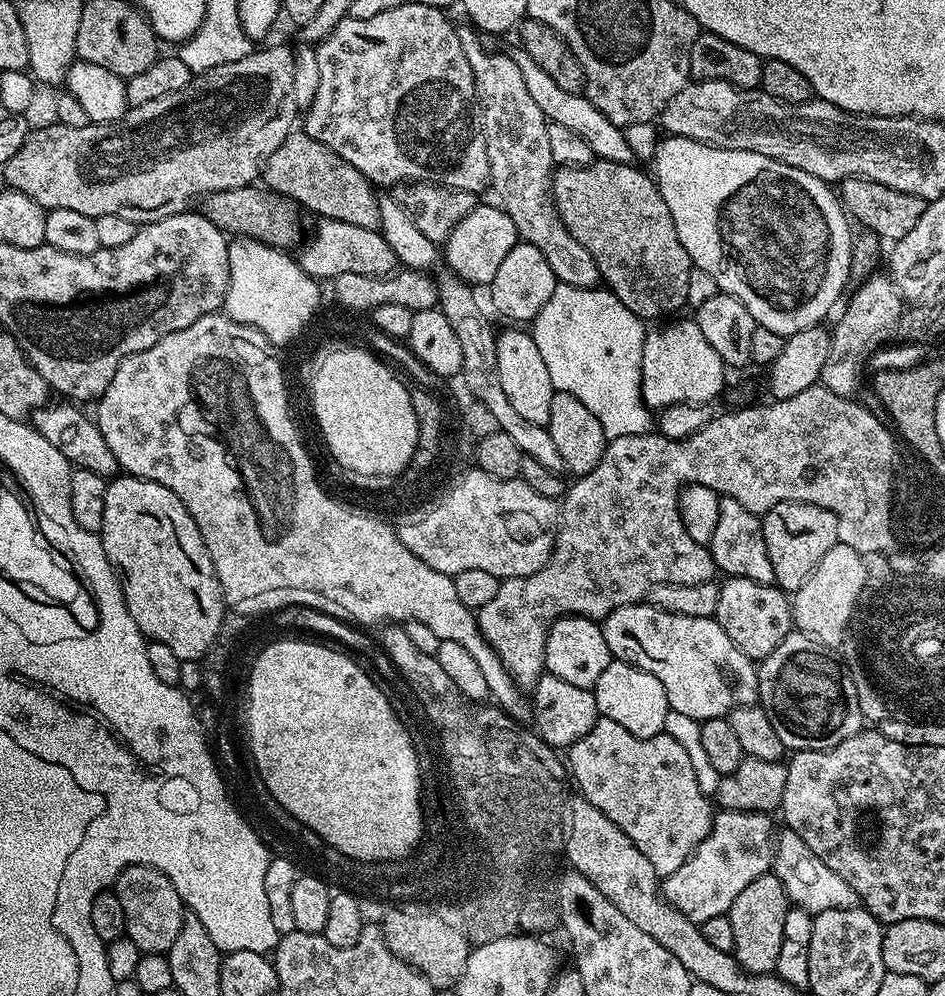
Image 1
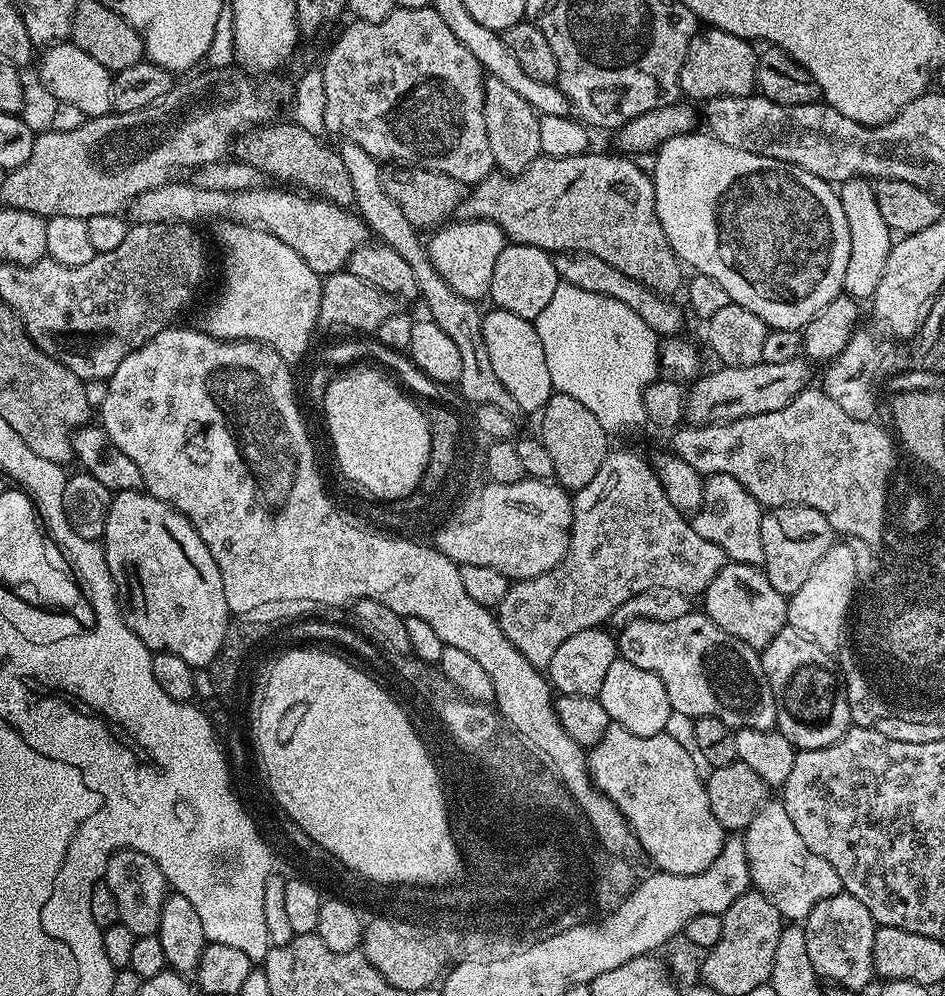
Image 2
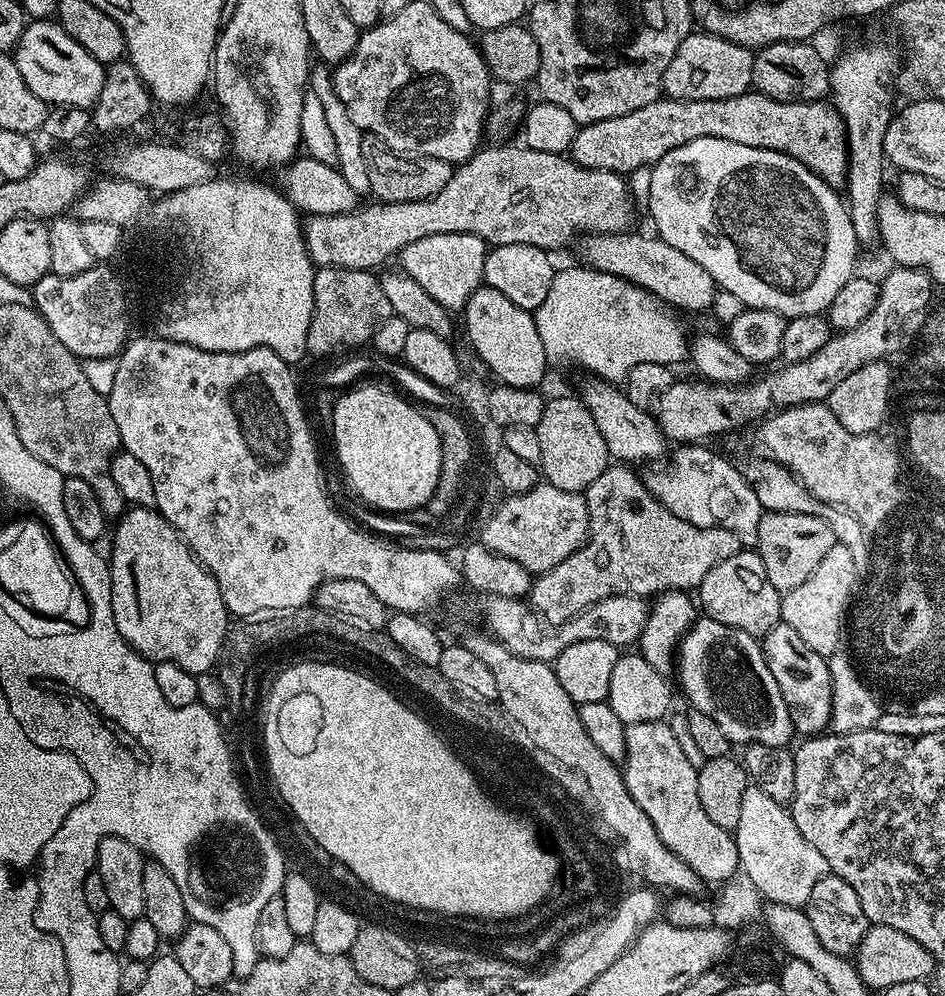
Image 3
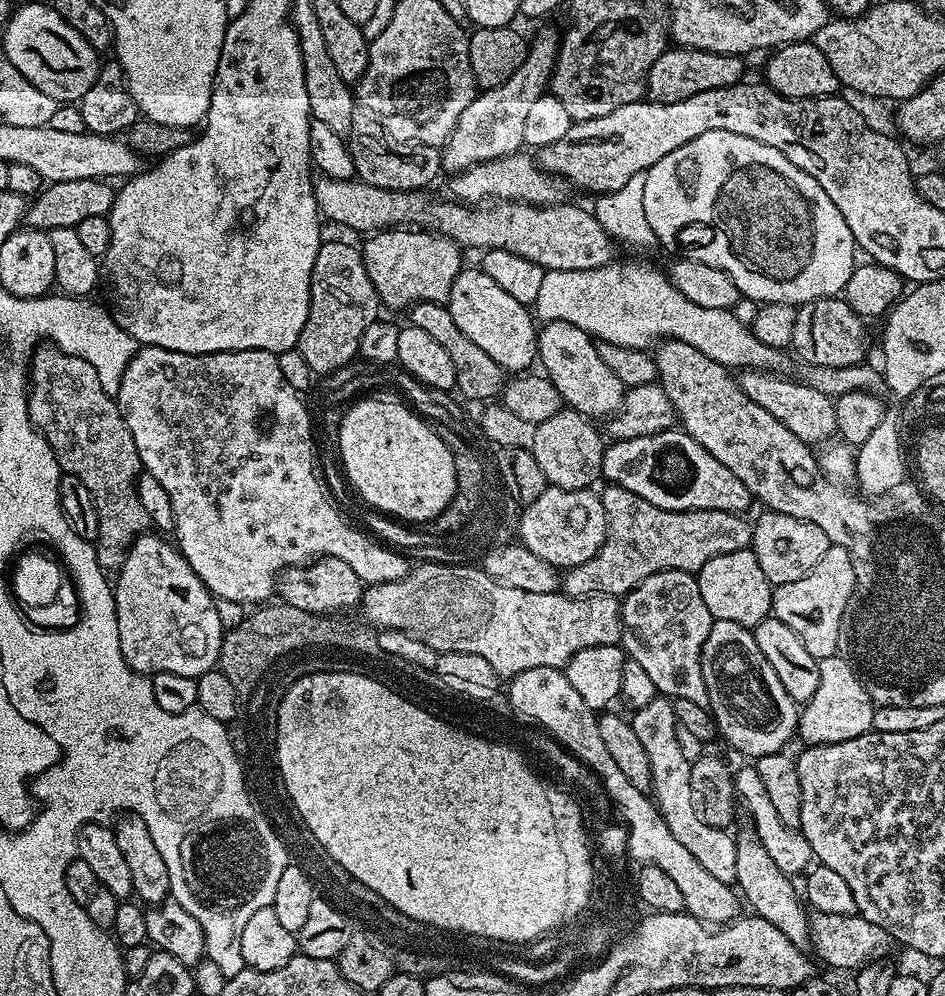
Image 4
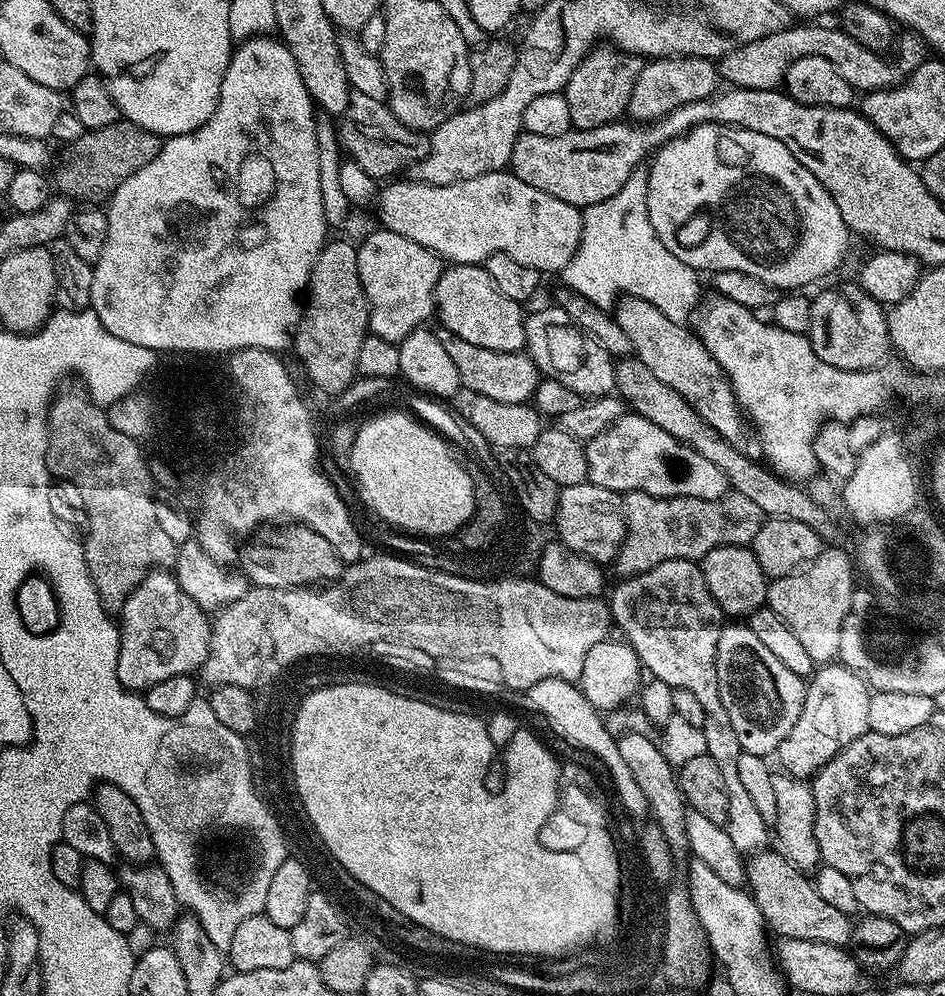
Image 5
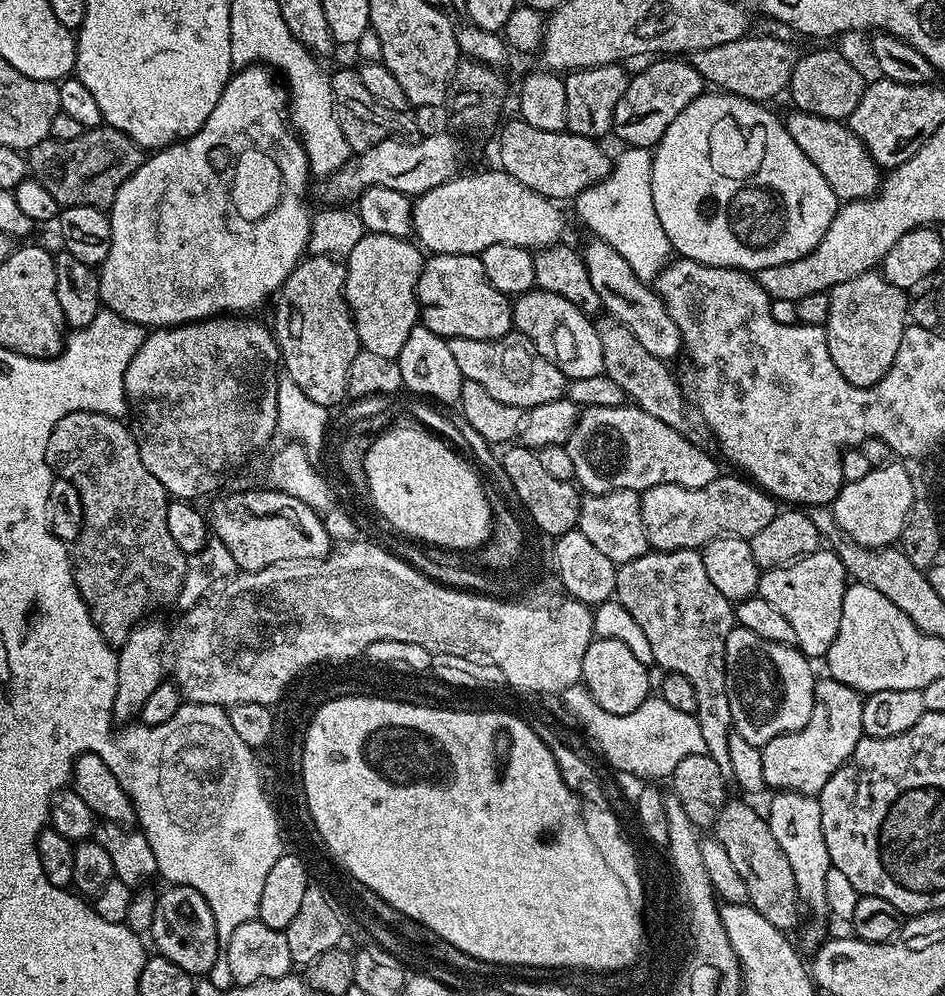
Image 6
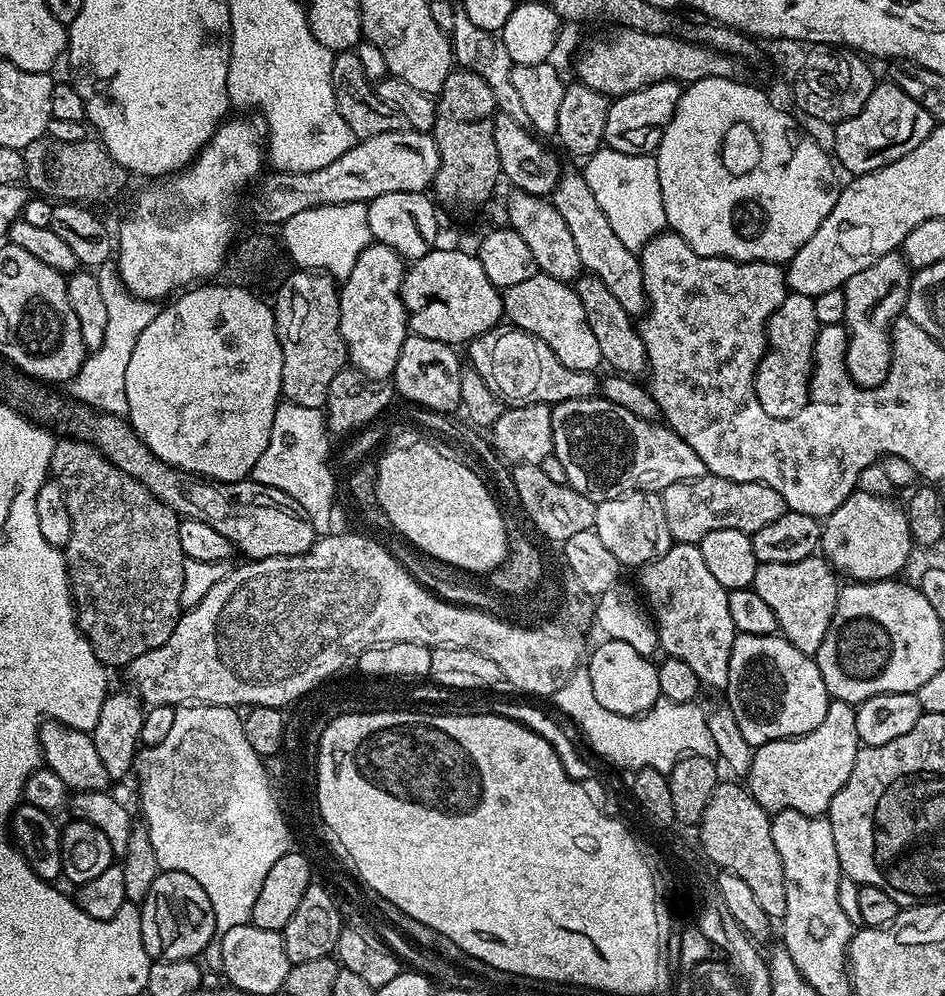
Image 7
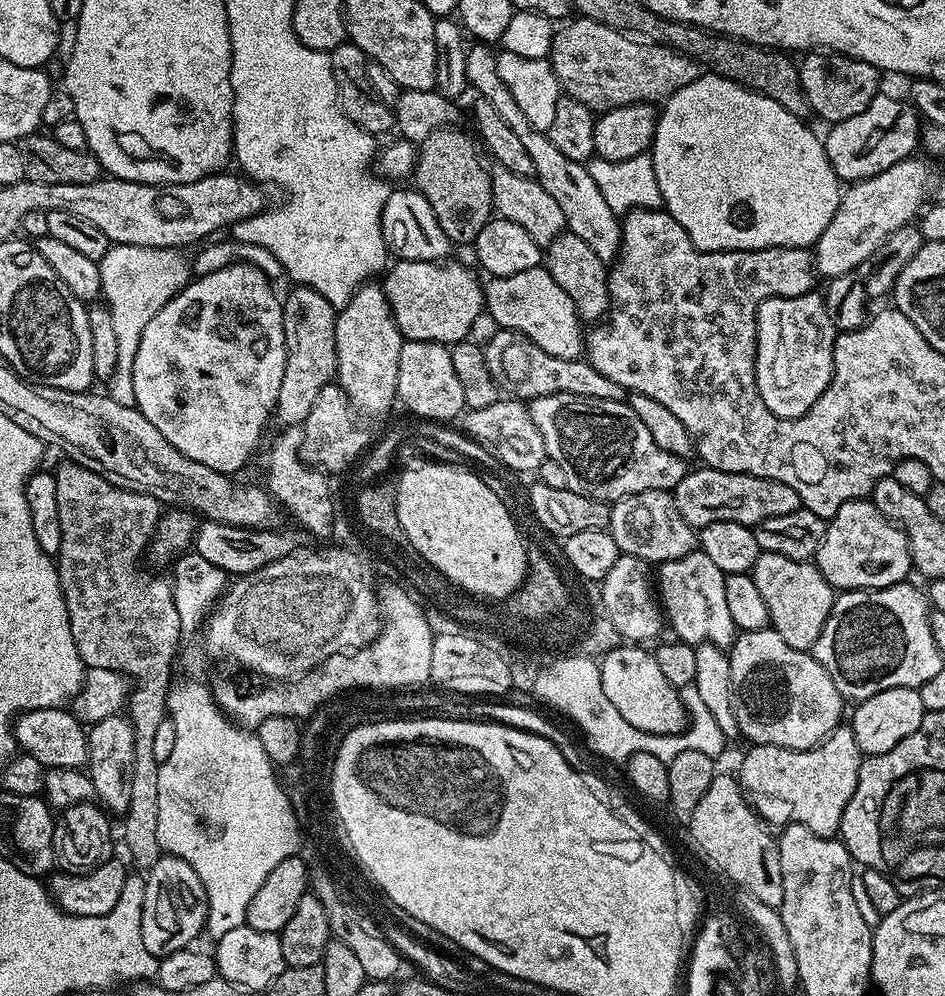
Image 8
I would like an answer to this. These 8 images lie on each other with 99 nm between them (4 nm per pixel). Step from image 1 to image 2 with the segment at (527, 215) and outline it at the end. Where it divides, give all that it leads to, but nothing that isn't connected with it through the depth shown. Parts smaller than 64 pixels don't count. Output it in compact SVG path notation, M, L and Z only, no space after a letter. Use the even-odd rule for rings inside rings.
M488 76L484 81L484 117L486 118L486 134L490 138L490 154L492 163L505 174L515 174L528 167L531 160L541 155L538 142L538 122L540 116L506 82L497 76ZM562 252L555 257L555 261L556 269L563 283L578 286L578 290L590 290L594 294L614 298L618 302L630 306L630 310L634 310L634 314L638 314L638 318L642 318L642 322L646 322L646 326L650 326L650 330L654 330L657 337L672 338L679 333L676 332L680 328L679 306L671 304L673 302L671 299L658 295L642 282L622 274L622 270L614 270L614 266L610 266L610 262L602 262L602 258L594 258L594 254L585 252Z

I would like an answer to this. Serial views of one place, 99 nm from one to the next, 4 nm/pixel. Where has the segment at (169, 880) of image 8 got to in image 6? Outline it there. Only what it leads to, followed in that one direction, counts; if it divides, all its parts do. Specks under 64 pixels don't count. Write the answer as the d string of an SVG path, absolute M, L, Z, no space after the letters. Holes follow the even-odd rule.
M169 885L157 895L154 922L149 932L157 953L186 970L194 978L210 971L220 958L220 943L217 936L212 907L205 896L193 887Z

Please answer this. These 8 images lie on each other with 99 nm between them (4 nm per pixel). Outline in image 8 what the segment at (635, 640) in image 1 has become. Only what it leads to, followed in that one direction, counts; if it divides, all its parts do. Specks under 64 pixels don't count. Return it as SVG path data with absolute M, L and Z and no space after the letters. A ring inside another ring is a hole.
M772 627L740 632L732 641L728 661L734 718L740 727L740 736L748 739L748 742L792 748L796 752L802 752L805 748L815 748L821 744L841 723L840 711L846 707L846 701L835 688L830 674L822 670L811 651L803 652L794 650L794 646L786 646L782 634L775 632Z

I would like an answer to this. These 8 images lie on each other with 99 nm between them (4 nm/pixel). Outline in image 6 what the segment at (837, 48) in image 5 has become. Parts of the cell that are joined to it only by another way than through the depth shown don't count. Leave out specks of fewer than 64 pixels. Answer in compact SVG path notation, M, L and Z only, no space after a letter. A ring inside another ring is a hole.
M755 34L743 36L741 40L734 42L722 42L722 46L710 46L710 50L698 50L690 56L694 70L702 74L705 85L757 102L772 102L768 100L787 89L797 59L798 52L786 41L779 40L776 36Z

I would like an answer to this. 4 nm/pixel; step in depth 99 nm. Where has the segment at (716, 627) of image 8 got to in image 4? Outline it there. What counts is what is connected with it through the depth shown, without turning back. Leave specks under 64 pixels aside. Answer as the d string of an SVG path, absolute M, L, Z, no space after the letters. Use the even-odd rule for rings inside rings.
M662 570L658 574L650 574L650 578L646 578L642 583L634 590L630 590L620 600L620 614L624 617L624 634L622 637L622 647L626 653L628 660L633 660L642 666L642 669L649 672L649 676L654 686L659 692L659 695L669 698L675 698L681 700L687 698L689 702L698 702L702 705L707 705L708 691L706 690L706 678L702 678L702 650L704 649L704 643L706 638L710 634L712 625L714 623L710 610L706 610L706 602L702 602L702 590L698 590L698 582L695 575L690 572L683 572L682 570ZM744 826L741 832L735 833L735 837L738 850L738 874L735 887L742 893L747 907L749 904L752 907L749 909L755 915L766 918L766 922L778 926L778 930L782 930L782 934L786 934L786 938L790 938L794 946L807 949L810 944L810 916L809 913L804 913L806 904L801 893L799 891L796 893L796 888L792 885L795 884L793 877L778 870L778 866L774 866L774 858L766 854L766 846L762 846L758 834L752 827Z

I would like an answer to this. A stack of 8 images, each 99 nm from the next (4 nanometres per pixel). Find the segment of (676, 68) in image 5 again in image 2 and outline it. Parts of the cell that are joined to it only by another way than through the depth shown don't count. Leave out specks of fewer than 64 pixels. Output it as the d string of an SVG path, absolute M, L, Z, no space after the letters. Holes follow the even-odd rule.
M708 26L692 37L680 71L680 91L689 101L707 102L719 96L751 96L756 88L757 49L749 41Z

